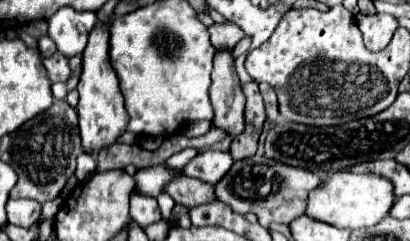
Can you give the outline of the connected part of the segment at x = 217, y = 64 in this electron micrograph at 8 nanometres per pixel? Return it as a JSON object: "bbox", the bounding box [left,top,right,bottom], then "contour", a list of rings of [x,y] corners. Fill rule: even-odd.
{"bbox":[211,52,245,138],"contour":[[[217,52],[213,58],[213,84],[211,84],[211,104],[215,110],[213,126],[221,128],[229,134],[229,138],[237,138],[245,130],[245,96],[239,86],[239,78],[235,74],[235,60],[231,52]]]}

